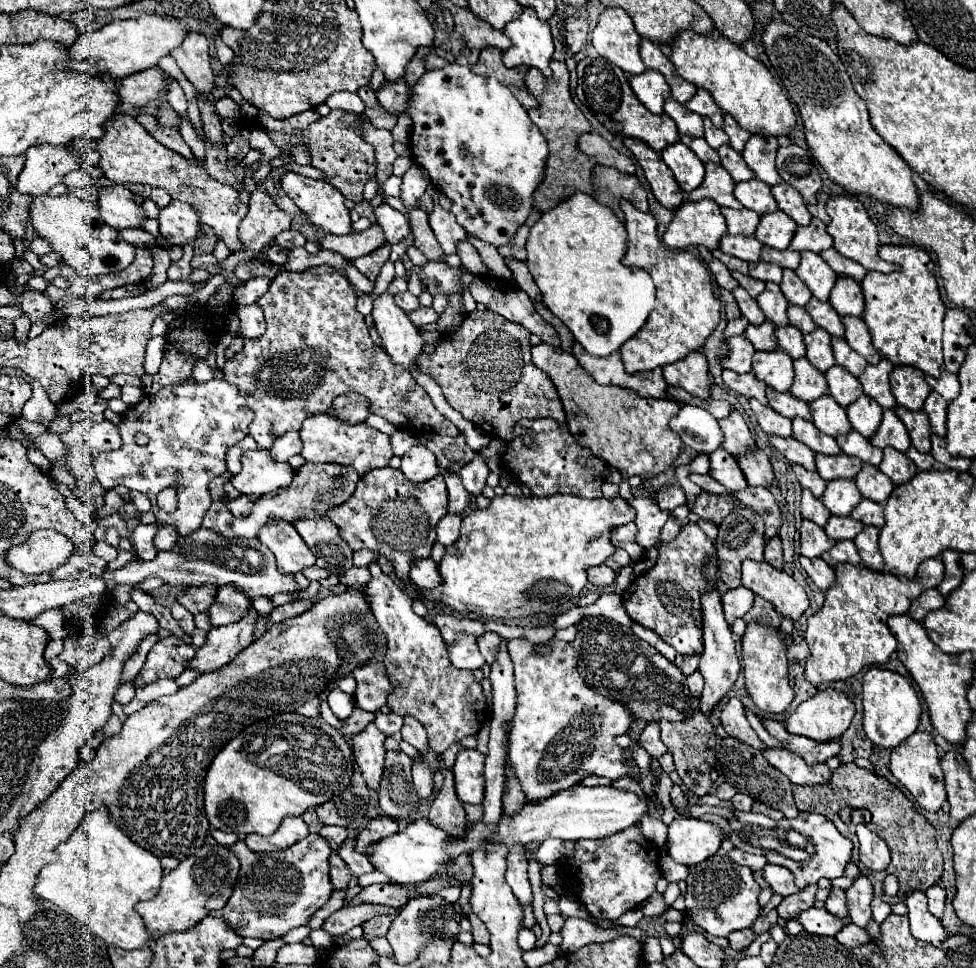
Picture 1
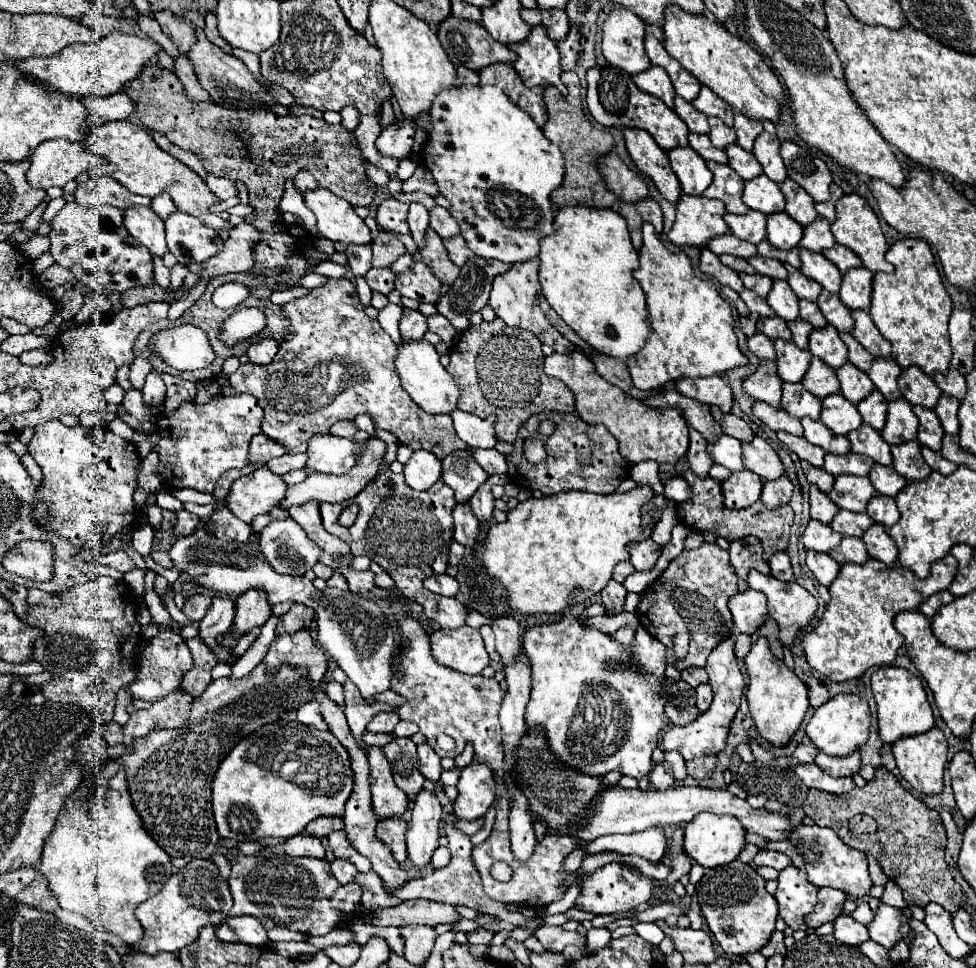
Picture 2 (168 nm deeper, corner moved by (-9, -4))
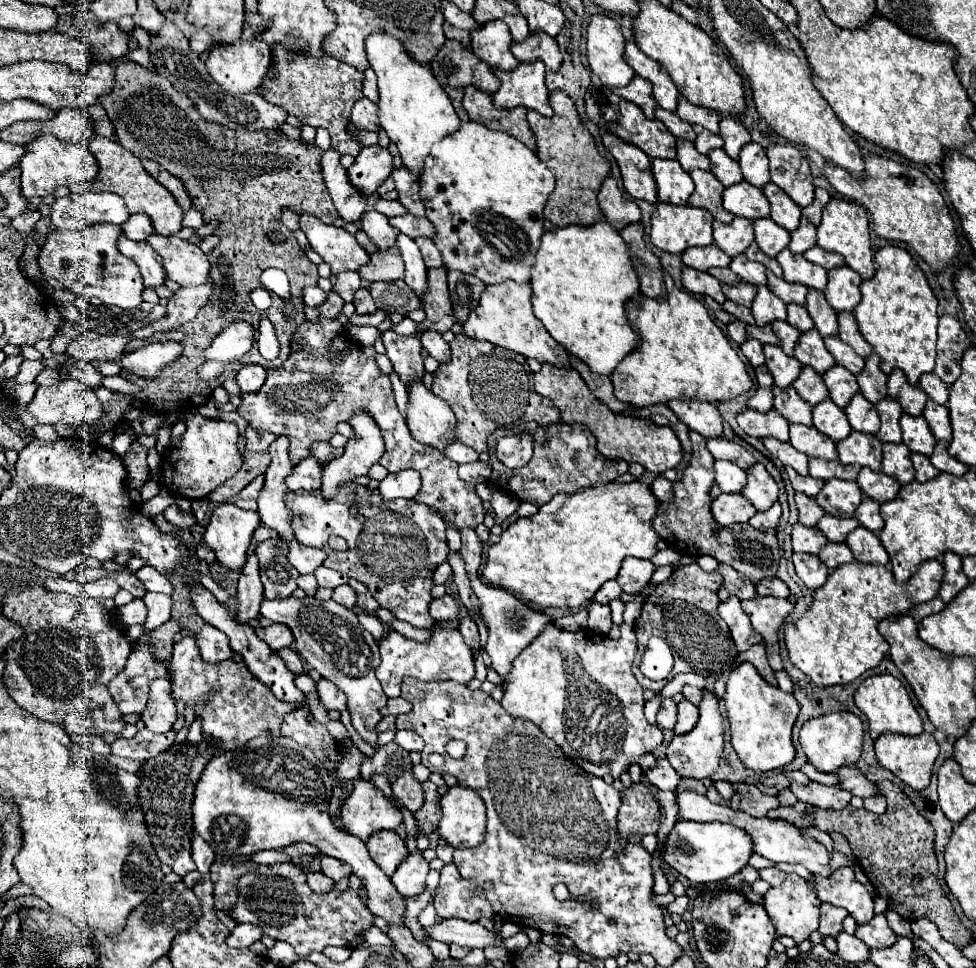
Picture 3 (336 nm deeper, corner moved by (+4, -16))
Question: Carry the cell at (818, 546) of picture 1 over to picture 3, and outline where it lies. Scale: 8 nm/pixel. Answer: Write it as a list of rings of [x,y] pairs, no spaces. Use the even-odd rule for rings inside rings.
[[[794,524],[792,528],[792,548],[794,552],[806,552],[806,554],[818,554],[820,548],[828,544],[826,536],[818,528],[806,528],[802,524]]]

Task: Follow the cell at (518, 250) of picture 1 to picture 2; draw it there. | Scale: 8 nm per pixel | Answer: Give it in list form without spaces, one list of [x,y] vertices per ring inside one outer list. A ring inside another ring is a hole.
[[[533,258],[529,262],[521,262],[521,264],[515,264],[511,266],[505,274],[499,274],[495,276],[493,280],[493,290],[491,290],[491,296],[489,296],[489,306],[495,310],[497,318],[501,318],[507,326],[519,326],[519,328],[525,328],[529,332],[533,332],[543,344],[549,344],[555,352],[559,354],[571,354],[575,352],[577,348],[567,340],[563,338],[551,324],[549,320],[545,318],[545,314],[541,312],[539,308],[539,294],[541,294],[541,284],[537,280],[537,272],[539,272],[539,258]]]

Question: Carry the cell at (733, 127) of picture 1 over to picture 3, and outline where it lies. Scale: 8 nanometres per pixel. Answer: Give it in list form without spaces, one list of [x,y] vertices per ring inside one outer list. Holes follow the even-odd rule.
[[[732,116],[720,120],[720,136],[724,140],[726,154],[730,158],[734,158],[734,160],[738,160],[738,152],[742,150],[742,146],[750,142],[748,130],[736,118],[732,118]]]

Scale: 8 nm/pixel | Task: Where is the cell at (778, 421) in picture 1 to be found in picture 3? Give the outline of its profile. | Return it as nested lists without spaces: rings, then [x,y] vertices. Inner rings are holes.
[[[744,410],[742,414],[738,414],[738,426],[754,438],[776,438],[780,442],[788,442],[788,422],[774,410],[760,414],[756,410]]]

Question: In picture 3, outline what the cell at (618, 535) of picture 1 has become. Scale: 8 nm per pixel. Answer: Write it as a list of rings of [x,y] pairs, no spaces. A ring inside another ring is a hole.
[[[628,556],[622,562],[622,568],[616,576],[616,582],[622,586],[624,592],[632,594],[632,592],[640,592],[652,578],[656,566],[650,560],[640,560],[640,558],[632,558]]]

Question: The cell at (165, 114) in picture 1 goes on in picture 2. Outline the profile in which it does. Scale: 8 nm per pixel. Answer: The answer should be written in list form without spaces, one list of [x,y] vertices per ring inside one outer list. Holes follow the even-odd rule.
[[[149,62],[143,66],[141,74],[125,84],[125,94],[135,102],[135,114],[141,120],[145,128],[151,132],[163,132],[173,144],[181,146],[183,150],[189,150],[197,154],[205,166],[205,170],[213,176],[227,178],[233,184],[243,182],[249,192],[249,206],[253,212],[245,218],[245,222],[253,224],[261,232],[261,242],[253,248],[255,264],[247,274],[239,276],[223,276],[215,278],[207,284],[205,294],[177,320],[177,324],[193,324],[207,332],[209,342],[215,352],[215,360],[209,368],[195,370],[195,372],[173,372],[173,368],[157,366],[159,372],[167,372],[173,376],[179,376],[183,380],[191,382],[203,382],[209,378],[217,378],[221,372],[221,364],[229,356],[241,356],[247,352],[247,346],[227,348],[219,342],[217,334],[223,326],[223,320],[231,316],[231,312],[219,310],[211,302],[211,294],[217,286],[227,282],[243,282],[257,290],[257,298],[267,298],[267,284],[293,284],[297,286],[297,276],[309,274],[317,264],[329,260],[327,254],[319,252],[313,246],[311,236],[301,225],[289,225],[283,222],[279,202],[285,194],[285,182],[293,180],[297,172],[303,168],[311,172],[319,184],[319,188],[327,188],[335,196],[347,200],[353,208],[357,206],[369,206],[373,202],[375,190],[373,182],[367,178],[363,168],[363,156],[353,140],[353,134],[347,132],[341,124],[331,126],[325,120],[313,118],[313,116],[279,116],[271,112],[269,108],[253,110],[227,110],[213,102],[191,102],[185,94],[183,84],[179,82],[177,74],[173,70],[161,68],[157,62]],[[257,168],[263,168],[259,174]],[[289,266],[287,274],[273,274],[265,276],[263,270],[267,268],[279,268]]]

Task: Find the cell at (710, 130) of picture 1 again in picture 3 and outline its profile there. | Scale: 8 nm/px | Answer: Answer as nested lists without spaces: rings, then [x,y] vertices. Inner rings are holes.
[[[694,126],[694,132],[696,132],[696,150],[700,152],[700,154],[708,154],[712,148],[722,148],[722,138],[718,136],[718,134],[712,134],[712,132],[708,132],[706,128],[702,128],[702,126]]]

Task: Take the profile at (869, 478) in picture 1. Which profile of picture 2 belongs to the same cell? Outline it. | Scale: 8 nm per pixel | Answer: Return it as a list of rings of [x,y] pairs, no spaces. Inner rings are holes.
[[[875,464],[871,474],[869,474],[875,490],[879,494],[887,494],[887,496],[897,496],[901,492],[901,488],[907,484],[907,480],[895,472],[893,466],[881,466]]]

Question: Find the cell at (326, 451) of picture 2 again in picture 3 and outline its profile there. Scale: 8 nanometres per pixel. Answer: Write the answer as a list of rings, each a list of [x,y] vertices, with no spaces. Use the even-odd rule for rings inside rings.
[[[308,456],[294,466],[294,472],[288,476],[286,486],[292,492],[318,490],[322,486],[322,468],[324,464],[320,464],[320,460],[316,460],[314,456]]]

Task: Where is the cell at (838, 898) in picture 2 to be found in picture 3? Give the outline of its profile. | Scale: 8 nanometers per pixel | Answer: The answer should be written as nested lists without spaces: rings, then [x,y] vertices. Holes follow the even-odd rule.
[[[820,904],[820,926],[818,932],[822,936],[836,938],[842,932],[842,920],[846,918],[844,908],[836,908],[832,904]]]

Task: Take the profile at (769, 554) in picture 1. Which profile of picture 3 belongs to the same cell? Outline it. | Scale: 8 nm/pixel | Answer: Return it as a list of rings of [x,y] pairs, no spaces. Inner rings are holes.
[[[776,576],[760,580],[760,584],[756,584],[756,588],[758,588],[758,596],[776,596],[776,598],[788,598],[788,594],[790,594],[788,586],[786,586],[786,584],[784,584],[780,578],[776,578]]]

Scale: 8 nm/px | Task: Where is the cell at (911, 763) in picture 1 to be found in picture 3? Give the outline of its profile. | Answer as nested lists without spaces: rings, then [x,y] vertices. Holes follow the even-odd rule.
[[[886,732],[874,742],[874,750],[876,750],[878,764],[882,768],[890,770],[898,780],[908,784],[912,790],[924,790],[930,784],[932,764],[934,764],[938,752],[940,752],[934,736],[926,734],[926,732],[922,732],[918,736],[902,736],[902,734]]]

